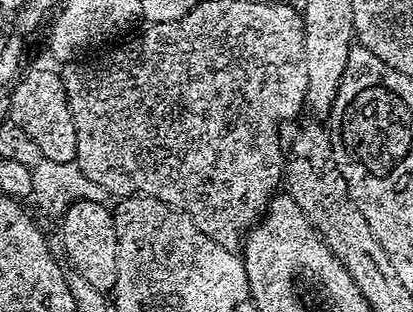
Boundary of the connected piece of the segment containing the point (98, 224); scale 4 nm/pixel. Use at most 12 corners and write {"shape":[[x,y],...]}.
{"shape":[[105,202],[60,215],[72,273],[91,288],[117,285],[117,233]]}

